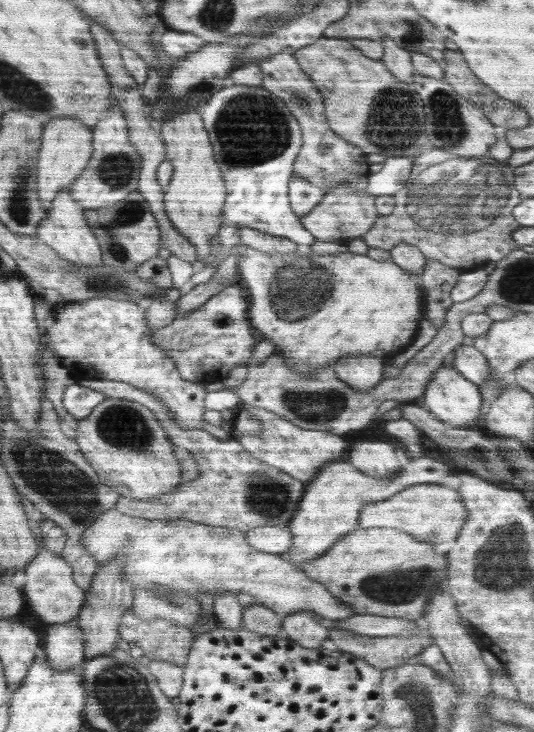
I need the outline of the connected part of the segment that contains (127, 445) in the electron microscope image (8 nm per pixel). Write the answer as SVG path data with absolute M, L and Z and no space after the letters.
M108 397L94 407L88 416L78 420L76 432L75 441L88 464L96 471L100 482L117 489L120 496L148 500L175 491L180 483L184 483L180 477L180 462L175 457L174 444L154 413L142 404Z

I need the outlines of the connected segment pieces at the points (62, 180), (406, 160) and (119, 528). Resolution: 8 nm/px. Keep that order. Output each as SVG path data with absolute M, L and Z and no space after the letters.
M52 118L43 126L42 148L37 163L38 200L46 212L60 190L71 190L72 182L88 166L92 158L92 134L86 124L76 118Z
M414 156L390 158L379 172L368 176L366 194L370 196L396 195L408 182L408 173L414 164Z
M110 508L101 512L101 515L93 520L93 523L83 532L83 545L91 554L92 558L97 560L100 565L105 565L108 560L115 557L120 551L128 552L126 564L122 567L123 577L136 588L142 587L161 587L174 586L176 590L182 590L184 596L196 600L200 606L200 592L210 594L210 598L216 600L218 596L224 596L224 593L232 592L238 595L240 592L248 593L259 605L266 606L268 610L276 614L296 614L296 612L312 612L320 616L325 621L346 619L355 616L354 610L346 603L340 604L331 592L319 582L306 576L306 573L300 567L294 566L283 554L272 554L262 552L252 548L246 540L246 535L240 529L213 527L207 524L195 523L189 520L150 520L131 517L115 508Z

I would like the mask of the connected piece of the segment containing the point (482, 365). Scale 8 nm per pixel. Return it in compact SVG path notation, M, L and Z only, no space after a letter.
M457 345L453 350L453 367L466 380L481 385L489 381L488 363L486 357L474 348L474 345Z

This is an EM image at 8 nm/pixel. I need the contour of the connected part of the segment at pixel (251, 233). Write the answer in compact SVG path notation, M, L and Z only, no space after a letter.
M237 226L240 232L241 244L248 245L264 254L294 254L297 244L284 237L277 237L267 232L260 232L245 226Z

